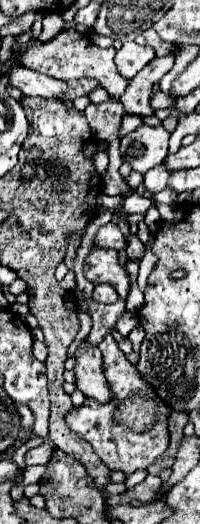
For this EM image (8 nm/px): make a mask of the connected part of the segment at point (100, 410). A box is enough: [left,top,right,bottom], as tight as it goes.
[67,334,171,474]

